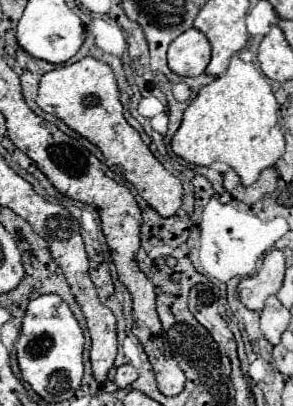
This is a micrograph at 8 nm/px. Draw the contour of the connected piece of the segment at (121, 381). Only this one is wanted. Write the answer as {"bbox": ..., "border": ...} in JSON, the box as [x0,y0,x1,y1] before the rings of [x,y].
{"bbox":[115,365,137,387],"border":[[[121,365],[115,371],[115,385],[117,387],[127,387],[137,379],[137,369],[133,365]]]}

